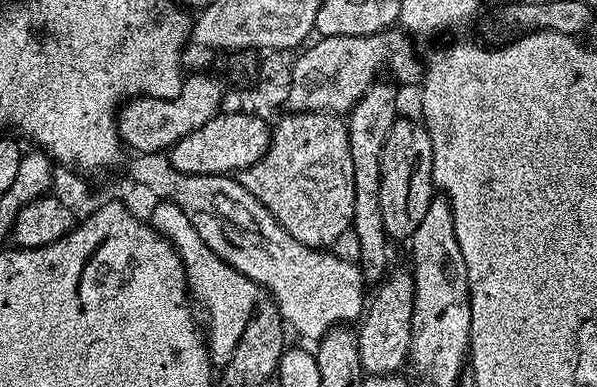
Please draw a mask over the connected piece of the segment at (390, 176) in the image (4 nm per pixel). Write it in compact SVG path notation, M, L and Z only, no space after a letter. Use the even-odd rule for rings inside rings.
M398 117L387 133L387 141L383 141L379 209L383 209L383 225L393 241L408 240L419 229L419 221L423 221L435 194L433 142L424 122L414 119Z

